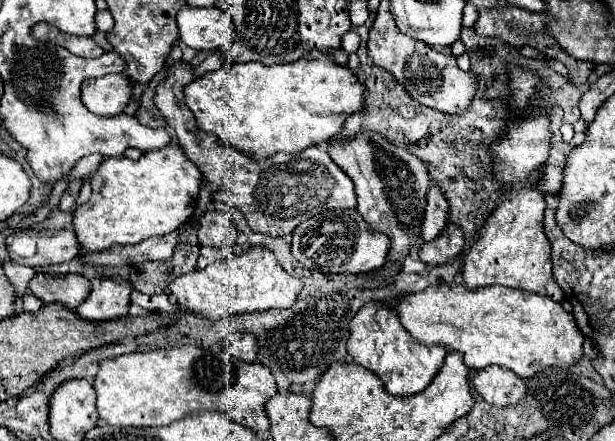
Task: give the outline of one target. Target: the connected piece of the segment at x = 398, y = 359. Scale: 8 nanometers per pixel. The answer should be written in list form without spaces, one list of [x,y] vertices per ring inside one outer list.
[[[370,302],[350,320],[348,354],[356,364],[374,372],[388,394],[392,396],[414,396],[430,386],[434,376],[444,366],[446,352],[442,346],[422,346],[410,338],[392,308]]]

